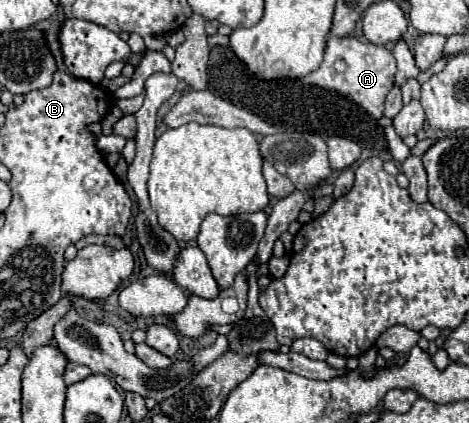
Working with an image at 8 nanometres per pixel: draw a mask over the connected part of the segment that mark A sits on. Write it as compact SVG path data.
M329 37L325 59L321 67L309 73L303 81L307 85L317 85L321 89L329 89L329 91L347 95L351 101L361 105L373 119L381 119L385 97L393 87L395 71L397 71L397 63L395 63L393 53L387 47L363 43L355 37Z

